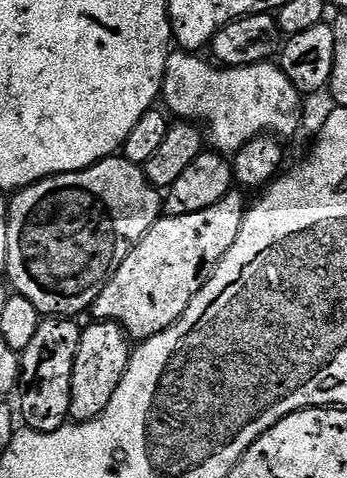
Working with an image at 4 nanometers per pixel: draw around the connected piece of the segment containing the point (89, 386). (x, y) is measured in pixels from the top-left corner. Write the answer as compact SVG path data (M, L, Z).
M94 320L91 321L91 323L90 327L87 325L82 331L82 335L80 336L80 348L76 352L76 364L72 368L72 404L70 405L70 416L75 423L96 420L104 411L106 411L108 404L112 404L112 396L116 396L116 388L120 388L120 380L124 380L124 372L128 368L130 355L132 353L131 339L126 337L126 332L122 327L116 325L115 322L103 322L101 320Z

